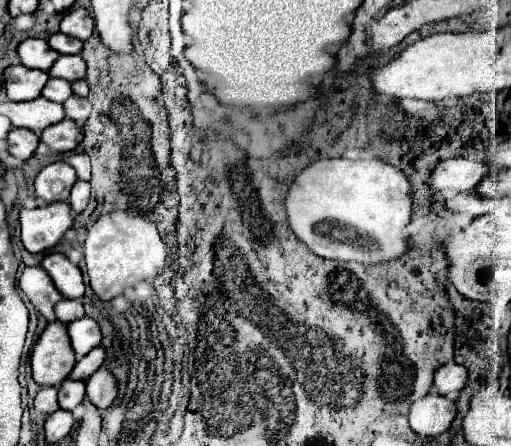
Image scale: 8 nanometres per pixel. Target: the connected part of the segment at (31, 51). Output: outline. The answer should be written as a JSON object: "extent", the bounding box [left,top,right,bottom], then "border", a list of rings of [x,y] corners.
{"extent":[17,37,59,71],"border":[[[35,37],[25,39],[17,47],[17,51],[19,51],[21,63],[25,67],[33,67],[33,69],[41,69],[41,71],[47,71],[59,57],[59,53],[53,51],[45,39],[35,39]]]}

